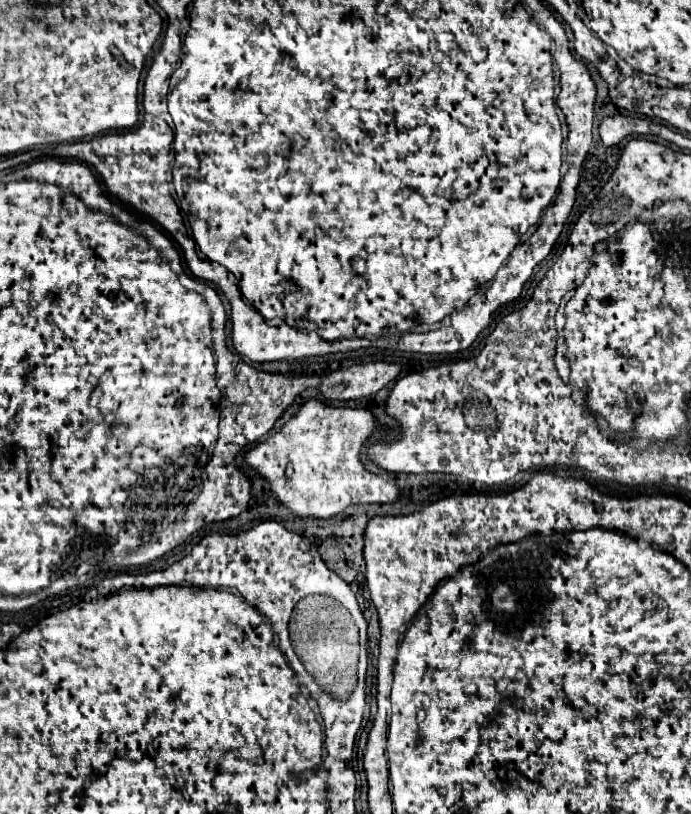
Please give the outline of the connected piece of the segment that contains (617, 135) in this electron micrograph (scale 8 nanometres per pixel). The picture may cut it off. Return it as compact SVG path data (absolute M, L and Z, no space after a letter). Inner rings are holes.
M622 114L606 116L598 126L598 134L600 134L602 144L604 146L618 144L622 138L626 138L630 134L632 124L634 124L632 116L622 116Z

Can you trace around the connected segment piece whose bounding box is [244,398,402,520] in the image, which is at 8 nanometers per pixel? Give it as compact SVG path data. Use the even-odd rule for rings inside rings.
M308 398L274 436L248 450L244 462L292 514L328 520L354 504L388 504L400 498L396 480L366 470L360 458L362 446L378 430L384 428L368 408L338 408Z

